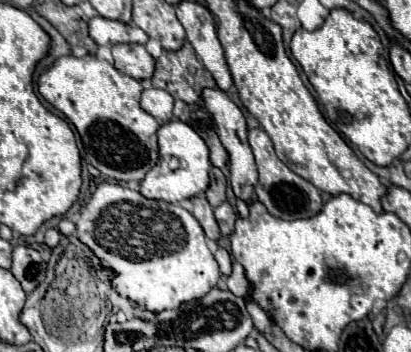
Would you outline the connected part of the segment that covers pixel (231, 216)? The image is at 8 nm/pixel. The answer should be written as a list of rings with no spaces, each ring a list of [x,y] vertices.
[[[227,201],[221,203],[219,207],[215,207],[215,219],[219,223],[221,235],[231,235],[233,233],[233,225],[235,225],[237,213],[235,213],[235,209]]]

